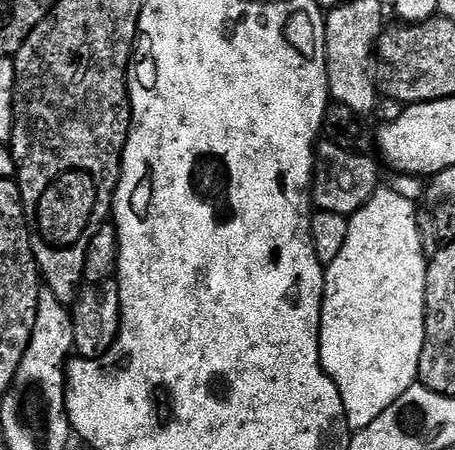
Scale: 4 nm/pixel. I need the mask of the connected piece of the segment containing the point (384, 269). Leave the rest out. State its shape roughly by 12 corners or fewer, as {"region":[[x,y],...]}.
{"region":[[377,188],[326,265],[320,364],[352,430],[417,383],[428,260]]}

